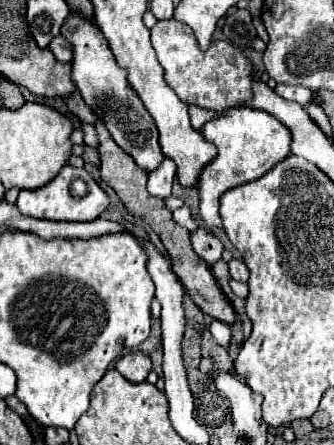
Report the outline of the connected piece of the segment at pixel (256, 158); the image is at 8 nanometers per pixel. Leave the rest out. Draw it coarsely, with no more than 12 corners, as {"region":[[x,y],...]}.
{"region":[[247,105],[205,123],[219,155],[201,173],[199,213],[289,157],[293,135]]}

